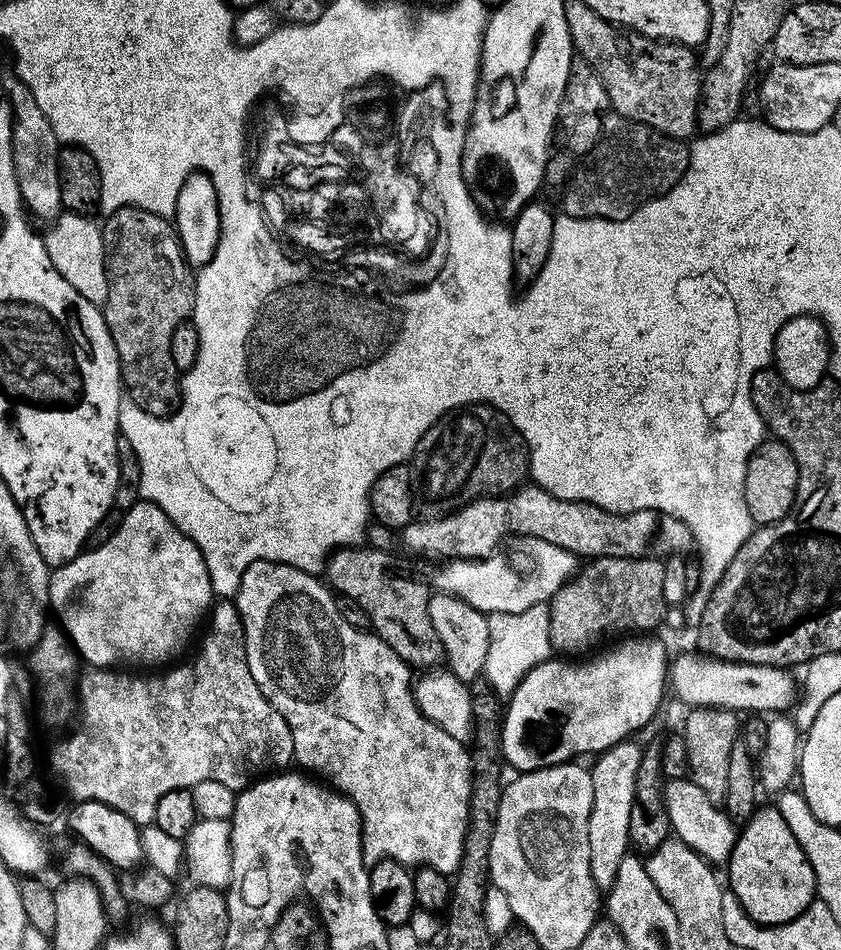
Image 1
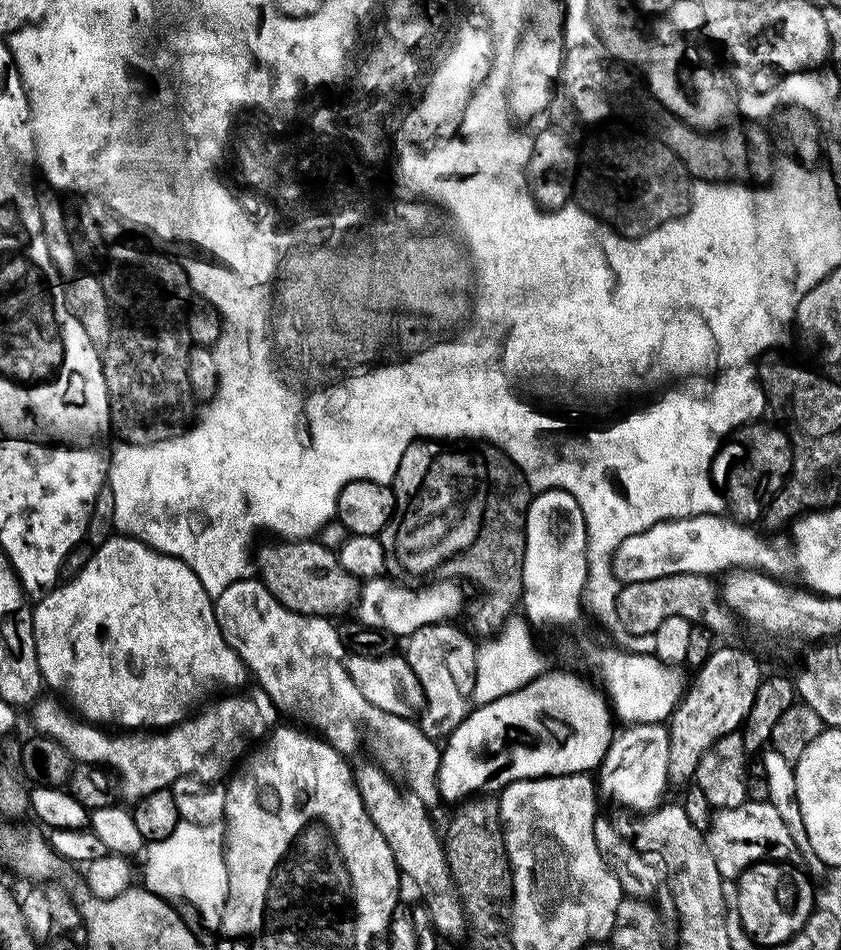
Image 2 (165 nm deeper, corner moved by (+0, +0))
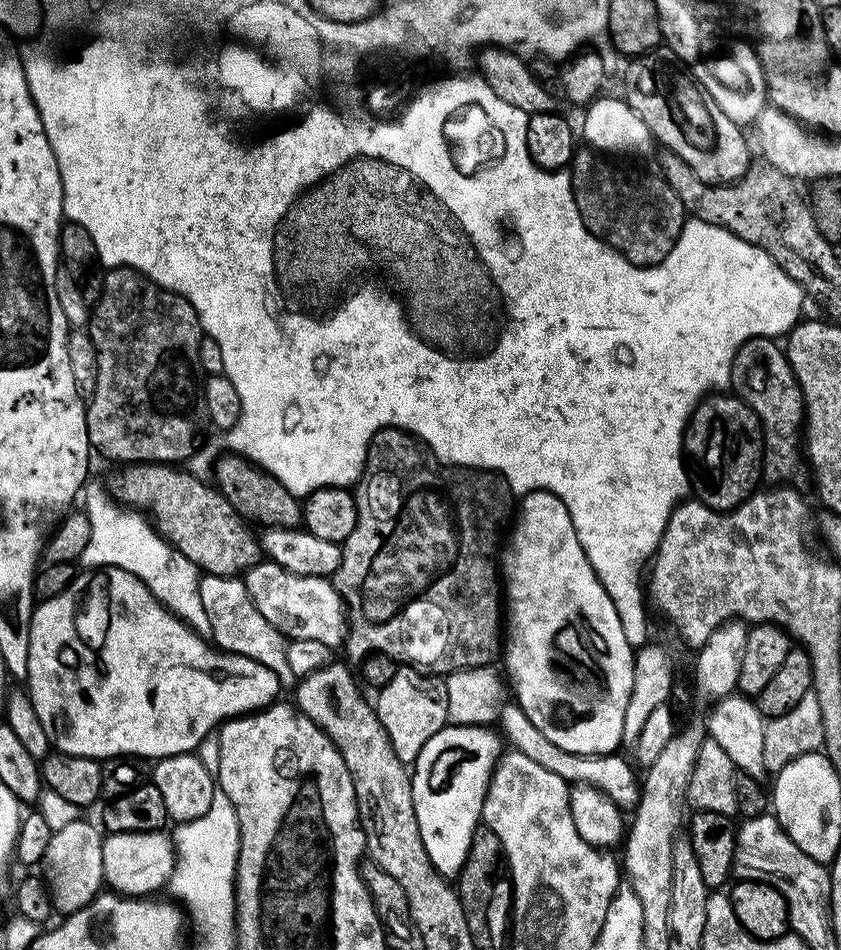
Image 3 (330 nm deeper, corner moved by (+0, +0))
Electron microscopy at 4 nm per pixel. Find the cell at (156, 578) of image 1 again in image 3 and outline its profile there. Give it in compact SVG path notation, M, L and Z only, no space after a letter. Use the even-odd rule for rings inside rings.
M103 567L81 571L72 581L72 585L62 590L62 594L49 600L40 600L33 607L26 691L38 714L38 722L42 722L42 730L46 730L49 745L55 751L65 752L71 756L89 756L91 760L101 762L110 756L131 756L133 758L145 756L148 762L155 762L164 760L168 756L186 756L195 753L200 744L207 741L225 720L246 716L260 711L261 708L272 707L281 699L282 685L278 674L274 674L270 666L262 666L262 662L254 662L250 658L233 652L217 650L203 635L181 620L172 609L164 607L158 597L134 574L121 568Z

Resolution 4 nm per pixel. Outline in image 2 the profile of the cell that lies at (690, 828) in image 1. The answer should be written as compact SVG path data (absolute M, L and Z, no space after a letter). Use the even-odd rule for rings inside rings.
M747 799L742 806L713 811L706 839L714 858L714 866L718 866L718 874L728 882L735 881L749 866L758 864L761 860L792 862L798 855L790 830L786 822L782 822L782 814L778 814L776 807L768 801Z

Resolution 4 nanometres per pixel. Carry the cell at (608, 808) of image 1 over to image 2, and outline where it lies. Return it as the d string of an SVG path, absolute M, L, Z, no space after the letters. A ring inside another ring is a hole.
M663 723L629 724L613 735L608 753L604 755L598 775L598 792L601 797L613 800L624 808L633 808L639 814L660 807L664 791L670 788L668 767L670 766L670 742L668 730Z

